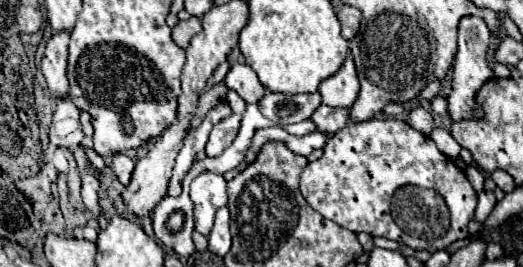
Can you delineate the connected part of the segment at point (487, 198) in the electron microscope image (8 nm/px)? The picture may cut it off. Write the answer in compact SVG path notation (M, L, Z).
M482 191L482 193L478 195L478 207L476 207L474 219L480 221L480 223L484 223L486 217L492 213L494 205L496 205L496 195L494 195L494 191Z

